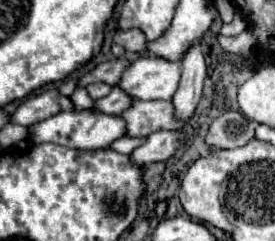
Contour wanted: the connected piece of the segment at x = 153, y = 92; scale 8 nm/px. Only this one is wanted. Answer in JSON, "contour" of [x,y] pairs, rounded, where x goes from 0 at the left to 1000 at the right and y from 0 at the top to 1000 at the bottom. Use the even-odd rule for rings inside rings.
{"contour":[[[524,228],[451,286],[429,361],[480,411],[545,419],[618,411],[625,386],[640,386],[647,344],[655,344],[647,261]]]}

